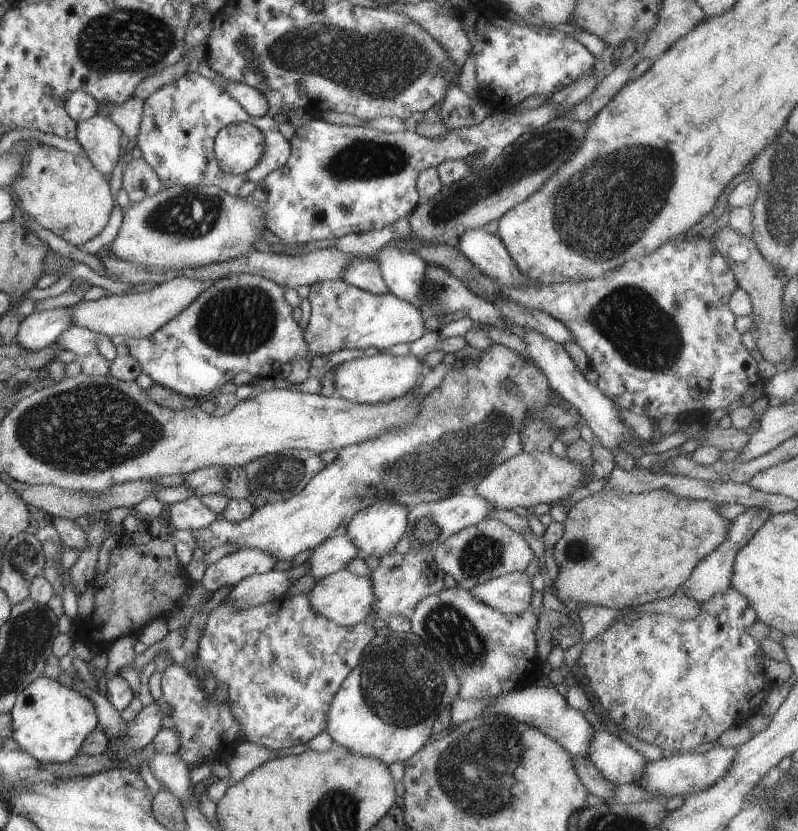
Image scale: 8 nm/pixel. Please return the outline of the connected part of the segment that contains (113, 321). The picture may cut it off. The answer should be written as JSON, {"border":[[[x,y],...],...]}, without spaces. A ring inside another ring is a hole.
{"border":[[[176,277],[168,282],[155,285],[149,291],[137,293],[125,293],[120,296],[106,295],[95,301],[83,301],[75,303],[70,308],[72,324],[105,335],[108,338],[131,336],[139,339],[153,333],[158,327],[174,318],[181,310],[184,310],[203,290],[205,286],[198,281]]]}

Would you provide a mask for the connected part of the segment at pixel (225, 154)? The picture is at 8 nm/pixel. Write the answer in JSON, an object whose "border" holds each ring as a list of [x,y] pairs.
{"border":[[[248,123],[225,126],[215,136],[214,159],[222,172],[239,175],[258,163],[264,148],[262,133]]]}

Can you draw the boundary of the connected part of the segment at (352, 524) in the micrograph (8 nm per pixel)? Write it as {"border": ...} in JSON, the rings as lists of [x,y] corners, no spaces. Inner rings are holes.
{"border":[[[393,499],[375,500],[375,502],[373,502],[370,506],[355,512],[355,515],[351,518],[351,521],[346,525],[346,534],[355,544],[355,547],[358,550],[358,558],[364,560],[367,556],[374,555],[375,552],[379,552],[379,554],[383,555],[394,549],[397,543],[407,534],[407,514],[410,514],[410,508],[402,503],[394,501]]]}

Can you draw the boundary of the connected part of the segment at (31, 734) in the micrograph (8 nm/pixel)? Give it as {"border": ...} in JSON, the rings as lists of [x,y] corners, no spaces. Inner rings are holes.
{"border":[[[38,677],[32,684],[25,686],[14,701],[11,714],[13,739],[24,753],[29,754],[37,763],[61,764],[78,755],[83,740],[98,726],[94,705],[83,694],[62,686],[57,680]]]}

